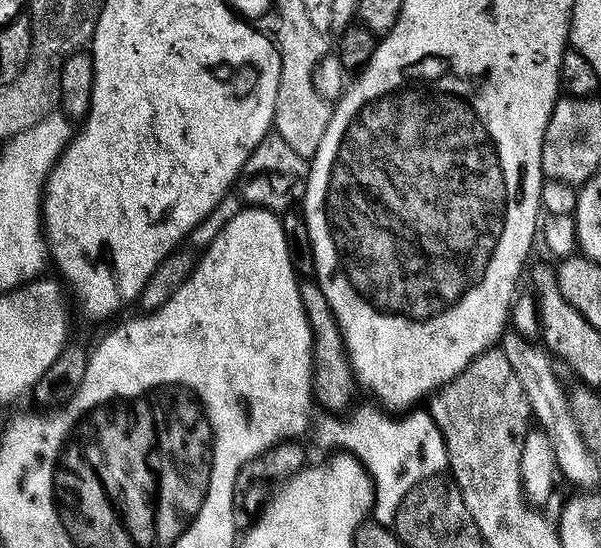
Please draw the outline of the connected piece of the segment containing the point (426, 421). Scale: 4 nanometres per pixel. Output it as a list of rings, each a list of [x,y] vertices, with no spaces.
[[[412,409],[409,410],[407,413],[400,413],[397,419],[391,419],[388,414],[385,413],[383,410],[380,411],[368,411],[364,415],[364,431],[360,428],[360,423],[356,419],[344,419],[348,417],[341,417],[339,414],[336,413],[324,413],[320,419],[317,418],[314,423],[314,435],[316,431],[316,443],[320,447],[332,447],[328,449],[339,449],[341,452],[347,453],[349,455],[355,455],[357,459],[363,463],[364,467],[368,470],[368,475],[372,478],[372,486],[376,492],[376,501],[374,504],[374,519],[375,522],[382,523],[385,525],[392,525],[395,524],[396,521],[396,514],[398,513],[398,509],[402,505],[402,501],[406,497],[406,493],[410,493],[410,489],[414,489],[414,485],[418,485],[422,480],[429,479],[431,475],[439,475],[441,473],[447,472],[449,470],[448,465],[448,449],[446,447],[446,441],[444,440],[444,435],[440,432],[438,425],[434,422],[431,417],[431,414],[427,410],[420,411],[421,409]]]

